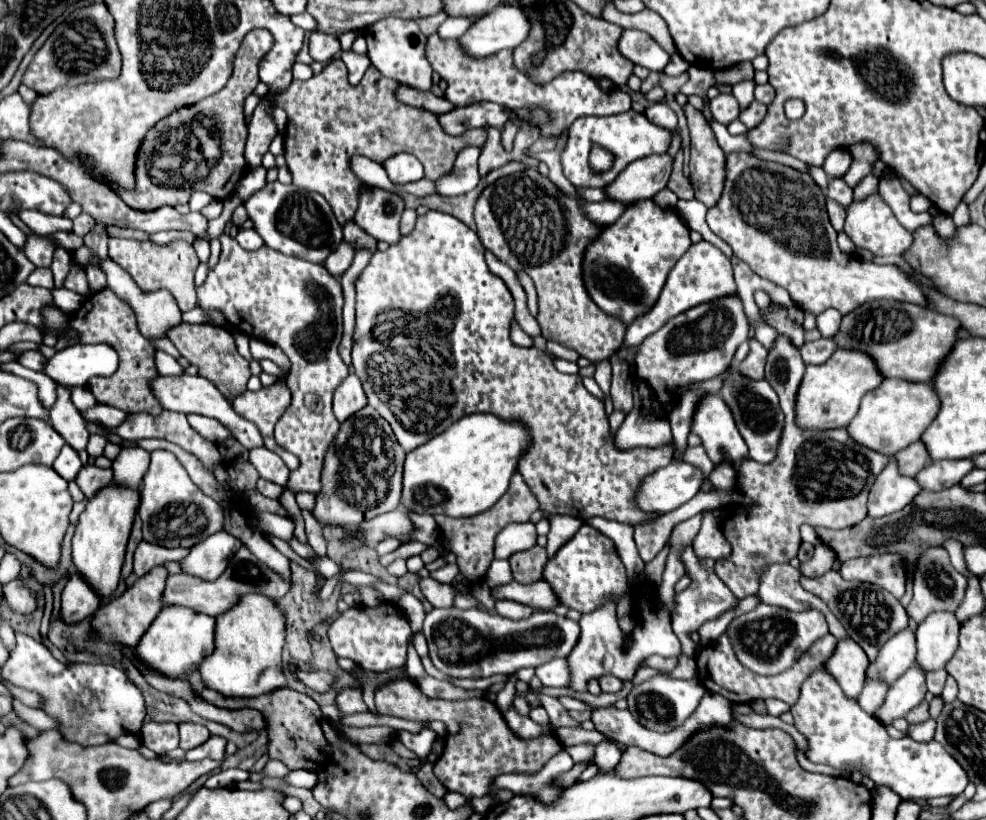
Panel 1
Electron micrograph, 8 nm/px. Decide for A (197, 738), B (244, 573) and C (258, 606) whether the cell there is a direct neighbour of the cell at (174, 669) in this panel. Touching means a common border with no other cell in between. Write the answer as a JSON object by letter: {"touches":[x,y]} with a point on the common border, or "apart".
{"A":"apart","B":{"touches":[191,609]},"C":{"touches":[213,643]}}

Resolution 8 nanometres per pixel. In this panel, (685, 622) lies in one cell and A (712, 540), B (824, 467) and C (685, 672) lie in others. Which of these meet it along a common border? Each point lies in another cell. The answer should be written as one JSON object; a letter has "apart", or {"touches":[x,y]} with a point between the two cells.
{"A":{"touches":[694,551]},"B":{"touches":[726,584]},"C":{"touches":[687,655]}}

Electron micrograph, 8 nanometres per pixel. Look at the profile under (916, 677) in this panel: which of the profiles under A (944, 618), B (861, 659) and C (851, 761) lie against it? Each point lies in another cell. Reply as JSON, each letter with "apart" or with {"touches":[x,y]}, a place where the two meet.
{"A":{"touches":[920,668]},"B":"apart","C":{"touches":[879,720]}}

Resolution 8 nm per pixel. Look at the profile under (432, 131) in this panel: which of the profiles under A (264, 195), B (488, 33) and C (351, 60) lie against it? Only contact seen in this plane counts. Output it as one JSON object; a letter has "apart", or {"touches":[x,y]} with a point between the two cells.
{"A":{"touches":[323,197]},"B":"apart","C":{"touches":[346,73]}}

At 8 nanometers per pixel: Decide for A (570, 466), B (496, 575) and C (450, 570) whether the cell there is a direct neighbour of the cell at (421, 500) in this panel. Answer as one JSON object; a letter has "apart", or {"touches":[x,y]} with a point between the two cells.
{"A":{"touches":[490,414]},"B":"apart","C":"apart"}

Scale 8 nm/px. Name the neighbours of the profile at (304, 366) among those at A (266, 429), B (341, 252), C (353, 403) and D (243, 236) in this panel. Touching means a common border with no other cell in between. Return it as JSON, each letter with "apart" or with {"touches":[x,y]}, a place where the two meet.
{"A":{"touches":[275,426]},"B":{"touches":[330,271]},"C":{"touches":[332,399]},"D":{"touches":[247,248]}}

